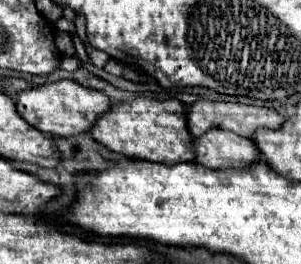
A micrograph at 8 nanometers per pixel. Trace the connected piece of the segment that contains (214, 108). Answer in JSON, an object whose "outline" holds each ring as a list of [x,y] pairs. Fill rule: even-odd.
{"outline":[[[197,100],[189,108],[189,130],[195,138],[213,128],[225,128],[239,136],[253,138],[257,128],[281,128],[285,118],[277,110],[257,108],[233,102],[209,102]]]}

